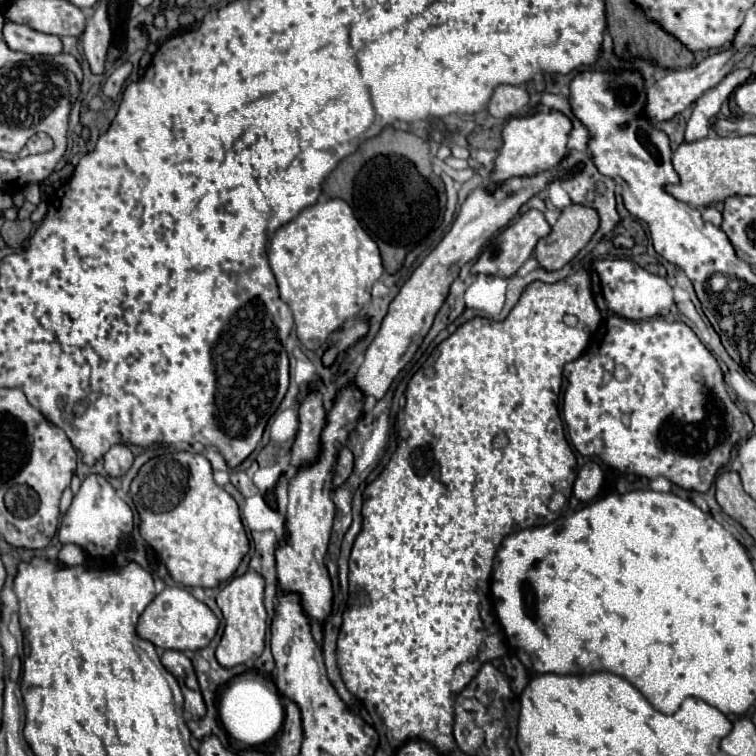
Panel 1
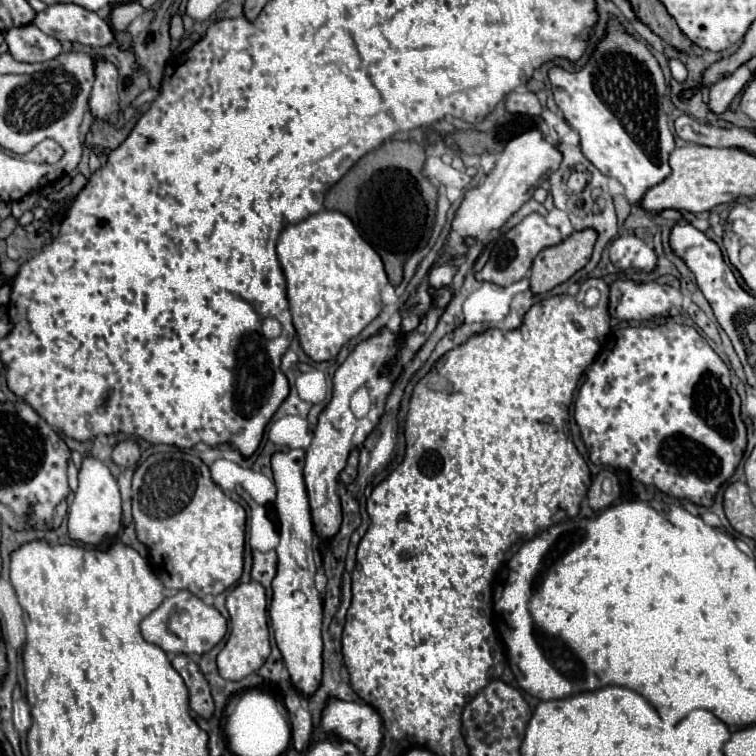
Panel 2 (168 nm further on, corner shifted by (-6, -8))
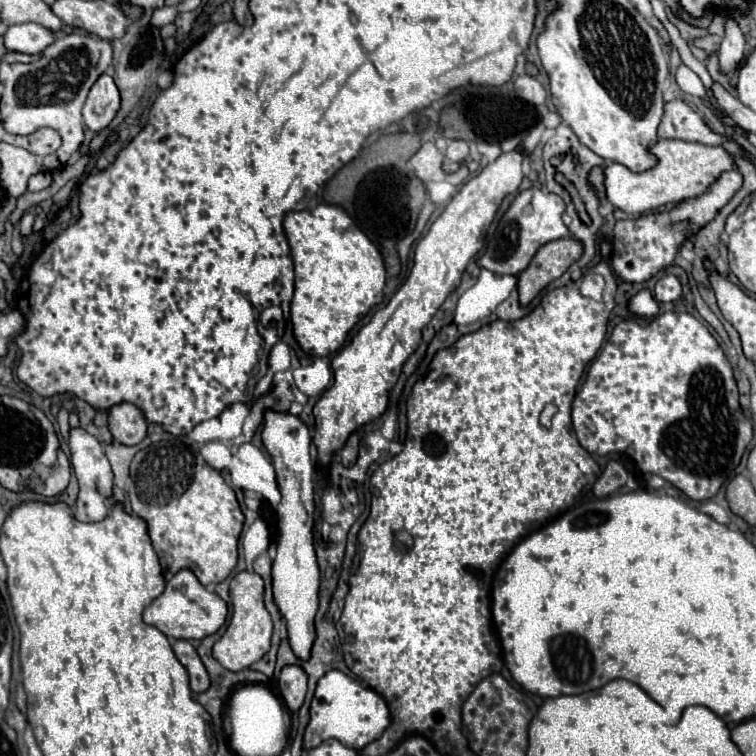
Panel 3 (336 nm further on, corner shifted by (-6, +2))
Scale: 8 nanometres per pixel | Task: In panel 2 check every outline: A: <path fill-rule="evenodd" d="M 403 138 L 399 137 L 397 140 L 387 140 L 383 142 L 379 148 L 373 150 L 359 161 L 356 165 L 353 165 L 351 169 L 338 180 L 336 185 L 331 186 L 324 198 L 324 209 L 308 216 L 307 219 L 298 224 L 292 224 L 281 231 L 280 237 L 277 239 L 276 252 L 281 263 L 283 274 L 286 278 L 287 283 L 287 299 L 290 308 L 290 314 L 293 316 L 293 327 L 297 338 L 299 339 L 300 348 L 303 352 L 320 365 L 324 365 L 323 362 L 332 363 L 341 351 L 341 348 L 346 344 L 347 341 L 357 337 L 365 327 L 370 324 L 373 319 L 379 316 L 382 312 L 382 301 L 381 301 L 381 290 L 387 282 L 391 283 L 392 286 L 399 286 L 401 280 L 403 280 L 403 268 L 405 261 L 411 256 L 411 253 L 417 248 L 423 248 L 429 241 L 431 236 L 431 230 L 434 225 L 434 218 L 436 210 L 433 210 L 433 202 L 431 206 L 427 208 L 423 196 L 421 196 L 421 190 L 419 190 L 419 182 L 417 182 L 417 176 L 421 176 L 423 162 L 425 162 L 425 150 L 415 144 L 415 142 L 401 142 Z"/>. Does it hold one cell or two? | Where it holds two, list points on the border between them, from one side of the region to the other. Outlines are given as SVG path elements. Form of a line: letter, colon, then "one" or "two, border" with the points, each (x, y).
A: two, border (324, 209), (338, 210), (349, 219), (357, 232), (379, 256), (388, 281)

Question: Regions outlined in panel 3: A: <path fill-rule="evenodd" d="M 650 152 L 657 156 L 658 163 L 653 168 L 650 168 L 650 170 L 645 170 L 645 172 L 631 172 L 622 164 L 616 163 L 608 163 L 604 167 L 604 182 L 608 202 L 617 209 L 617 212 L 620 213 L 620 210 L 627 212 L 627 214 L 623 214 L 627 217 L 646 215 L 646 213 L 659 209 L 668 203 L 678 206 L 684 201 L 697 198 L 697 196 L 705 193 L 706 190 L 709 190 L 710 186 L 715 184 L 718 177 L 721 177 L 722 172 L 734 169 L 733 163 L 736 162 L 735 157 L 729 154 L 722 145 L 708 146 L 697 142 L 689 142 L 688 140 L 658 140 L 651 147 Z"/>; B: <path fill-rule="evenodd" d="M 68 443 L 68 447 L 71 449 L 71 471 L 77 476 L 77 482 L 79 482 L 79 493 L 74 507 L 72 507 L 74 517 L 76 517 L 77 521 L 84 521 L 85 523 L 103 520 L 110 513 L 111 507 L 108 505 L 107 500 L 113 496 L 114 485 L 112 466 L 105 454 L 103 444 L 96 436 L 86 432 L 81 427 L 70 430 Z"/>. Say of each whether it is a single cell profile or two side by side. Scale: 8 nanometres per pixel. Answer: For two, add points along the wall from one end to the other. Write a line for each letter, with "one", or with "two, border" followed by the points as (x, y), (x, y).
A: one
B: one

